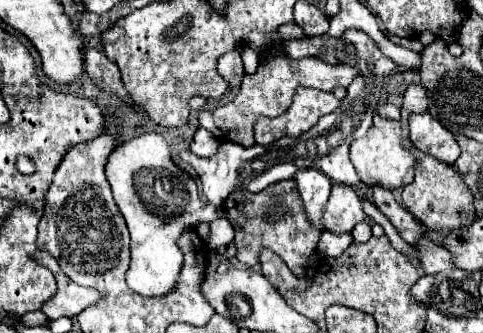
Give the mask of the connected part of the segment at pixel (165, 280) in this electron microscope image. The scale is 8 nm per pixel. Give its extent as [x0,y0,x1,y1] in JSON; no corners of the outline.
[105,134,225,296]

